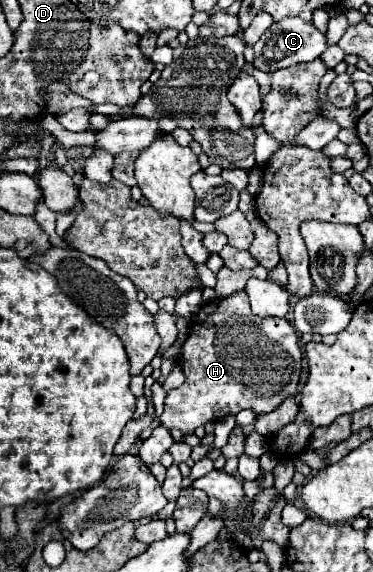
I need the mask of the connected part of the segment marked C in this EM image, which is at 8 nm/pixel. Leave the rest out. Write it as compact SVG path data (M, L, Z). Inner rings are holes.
M285 17L283 21L275 21L263 35L261 39L253 45L255 49L255 59L253 65L259 67L261 71L273 71L273 69L283 69L291 67L295 63L307 63L317 57L329 47L327 35L321 33L311 21L301 21L301 17Z

